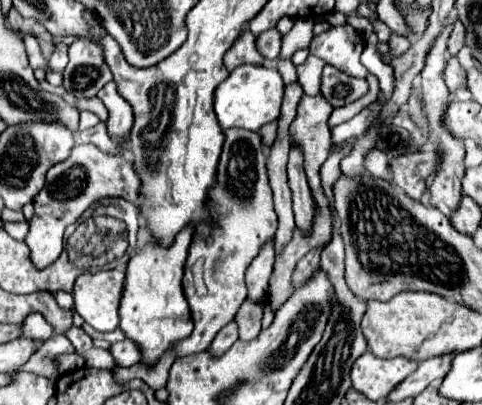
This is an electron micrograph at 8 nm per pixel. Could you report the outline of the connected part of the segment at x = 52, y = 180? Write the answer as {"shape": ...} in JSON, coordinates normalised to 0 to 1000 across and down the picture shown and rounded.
{"shape":[[[158,358],[145,388],[120,407],[112,407],[95,427],[95,457],[71,491],[71,536],[62,546],[62,570],[54,580],[54,605],[66,620],[66,649],[79,664],[108,654],[133,615],[133,570],[195,501],[207,491],[253,486],[270,501],[286,501],[286,462],[290,442],[274,407],[249,383],[232,388],[224,378],[207,378],[195,358]]]}

